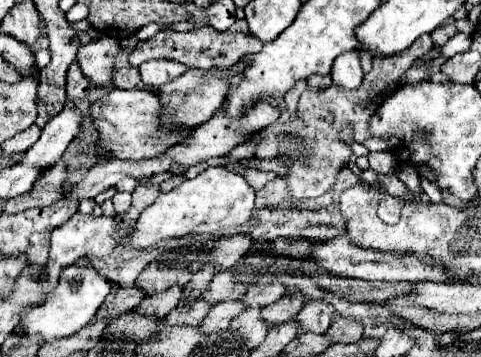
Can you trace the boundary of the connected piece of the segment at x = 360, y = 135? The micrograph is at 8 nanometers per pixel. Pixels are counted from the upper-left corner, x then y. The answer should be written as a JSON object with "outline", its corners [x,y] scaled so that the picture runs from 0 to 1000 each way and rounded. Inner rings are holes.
{"outline":[[[894,95],[873,101],[848,140],[836,140],[832,151],[819,151],[811,162],[773,162],[773,196],[757,213],[748,246],[740,252],[715,252],[711,241],[686,235],[682,246],[657,252],[649,241],[636,241],[620,280],[615,331],[595,342],[574,342],[574,353],[557,353],[541,364],[541,375],[520,375],[516,398],[536,403],[536,420],[528,443],[536,448],[561,448],[578,443],[599,471],[595,482],[595,515],[607,532],[607,549],[620,560],[632,555],[661,555],[674,538],[682,538],[732,437],[732,403],[711,398],[707,370],[732,364],[732,381],[744,403],[757,403],[773,381],[769,370],[769,336],[782,319],[782,308],[798,291],[802,275],[815,269],[815,252],[832,246],[832,218],[840,202],[861,185],[861,174],[877,157],[886,157],[898,140]]]}

